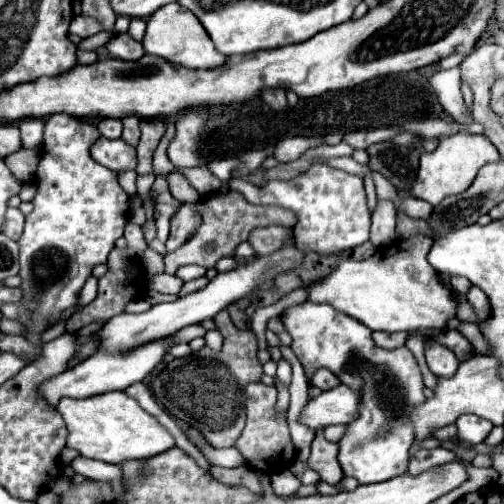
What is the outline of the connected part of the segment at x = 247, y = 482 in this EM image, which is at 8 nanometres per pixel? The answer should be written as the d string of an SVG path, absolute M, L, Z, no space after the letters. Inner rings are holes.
M211 466L211 476L217 482L223 482L225 486L243 486L255 494L263 494L263 488L259 484L259 476L253 468L219 468Z

